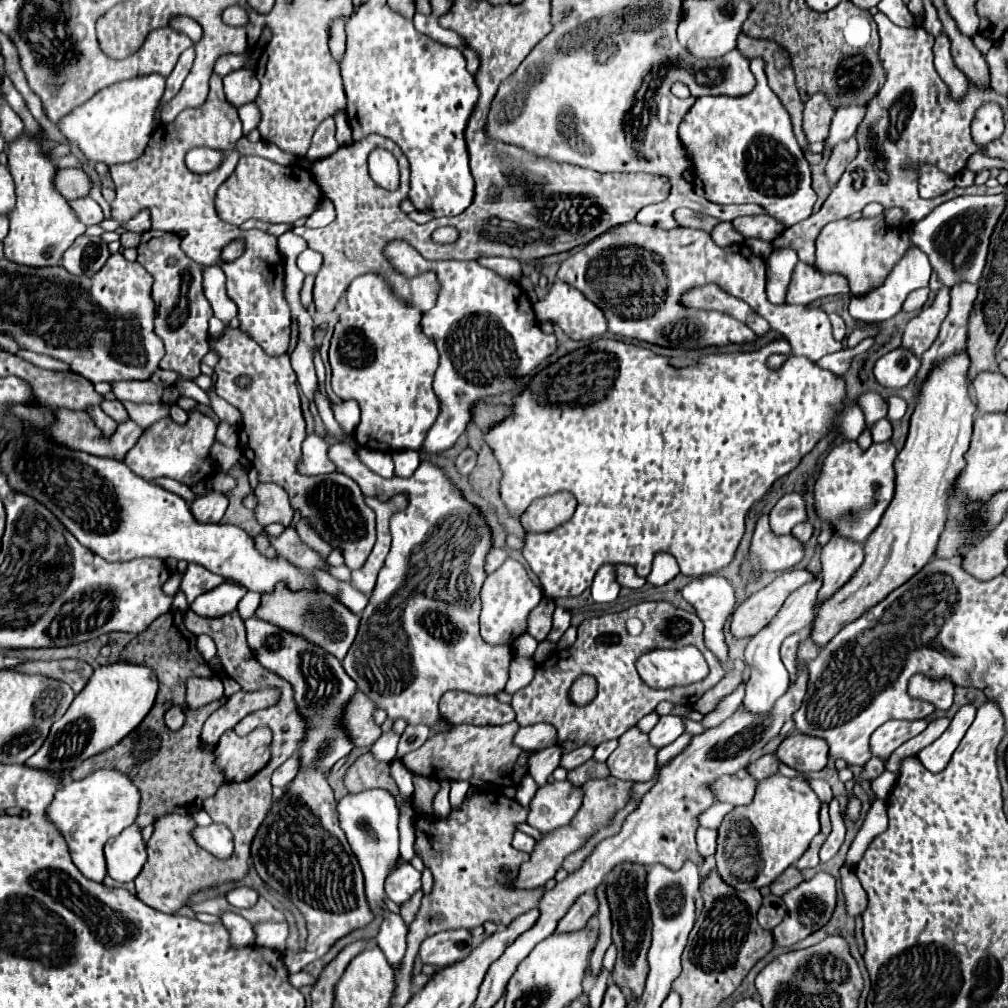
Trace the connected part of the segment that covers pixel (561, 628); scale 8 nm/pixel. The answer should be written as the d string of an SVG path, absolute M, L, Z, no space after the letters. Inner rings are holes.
M556 607L556 611L554 611L554 627L552 627L548 639L558 641L568 627L570 627L570 611L562 609L562 607Z

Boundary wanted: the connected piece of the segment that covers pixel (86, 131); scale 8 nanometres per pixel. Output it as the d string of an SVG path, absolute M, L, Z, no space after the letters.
M160 75L120 81L108 89L102 89L92 101L86 101L80 109L74 109L68 117L60 119L58 129L68 137L68 141L78 145L78 149L92 163L128 163L144 153L150 135L156 129L156 109L164 95L164 87L166 79Z

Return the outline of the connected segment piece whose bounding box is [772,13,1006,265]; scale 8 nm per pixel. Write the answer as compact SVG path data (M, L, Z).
M876 13L874 21L878 23L880 31L880 61L888 71L888 79L878 95L868 103L868 113L856 133L860 141L860 151L856 159L850 161L840 181L832 187L832 193L824 201L822 209L808 219L788 227L782 231L778 239L772 241L776 249L792 247L800 261L814 265L816 261L816 247L814 241L820 229L836 219L846 219L852 213L862 211L868 203L878 201L884 207L900 207L906 211L906 223L912 225L914 221L922 219L930 213L936 205L961 195L995 195L1004 190L1002 185L987 188L986 185L970 185L968 188L953 188L952 191L934 197L922 199L918 195L918 175L912 169L902 169L902 163L932 163L946 173L956 173L966 167L966 161L974 153L974 141L970 137L970 123L976 109L986 101L998 101L1006 107L1006 95L992 91L990 87L976 87L970 85L966 95L956 101L952 99L948 85L940 79L934 57L932 45L934 37L920 27L898 27L894 25L884 13Z

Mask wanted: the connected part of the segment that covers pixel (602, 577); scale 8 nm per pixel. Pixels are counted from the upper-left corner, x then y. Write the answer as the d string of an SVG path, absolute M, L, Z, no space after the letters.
M606 563L598 569L596 577L594 577L594 583L592 583L592 599L596 603L610 603L618 597L618 591L620 591L620 585L616 581L616 571L614 571L614 565Z

